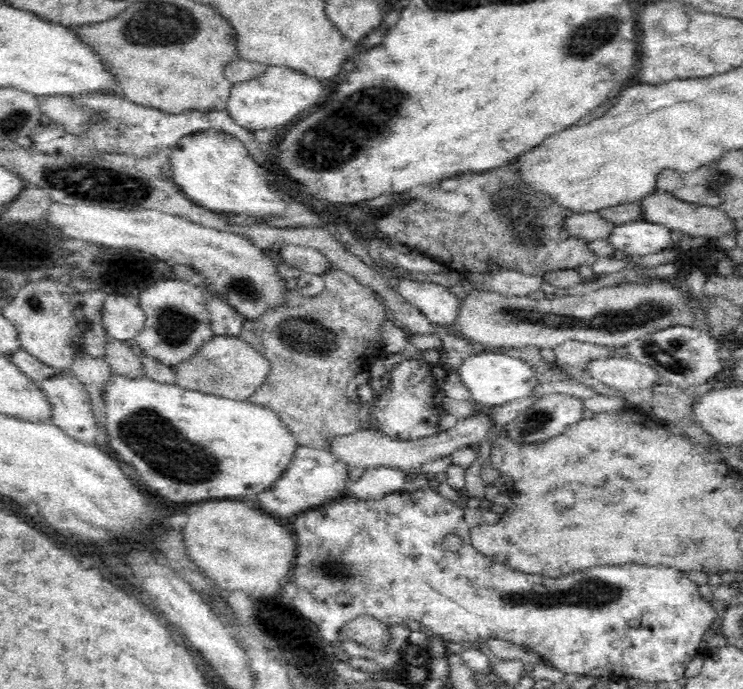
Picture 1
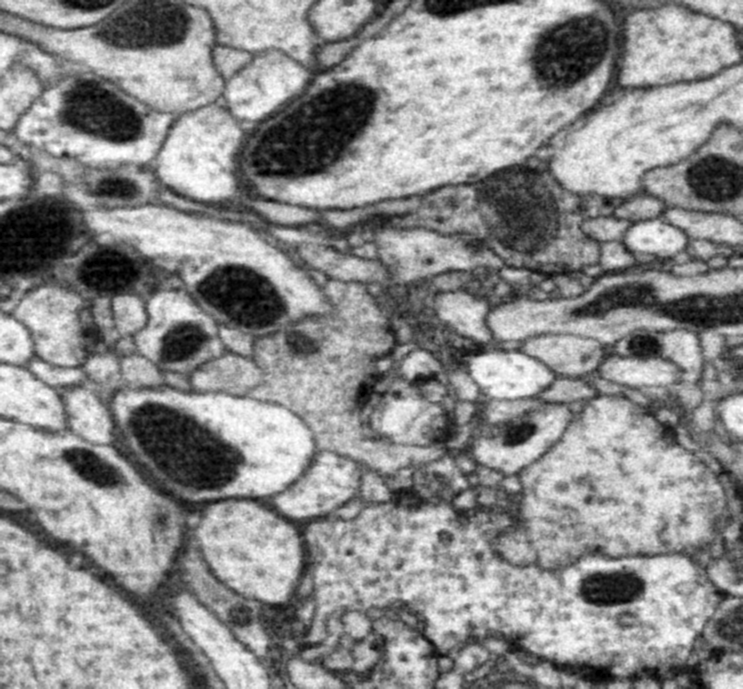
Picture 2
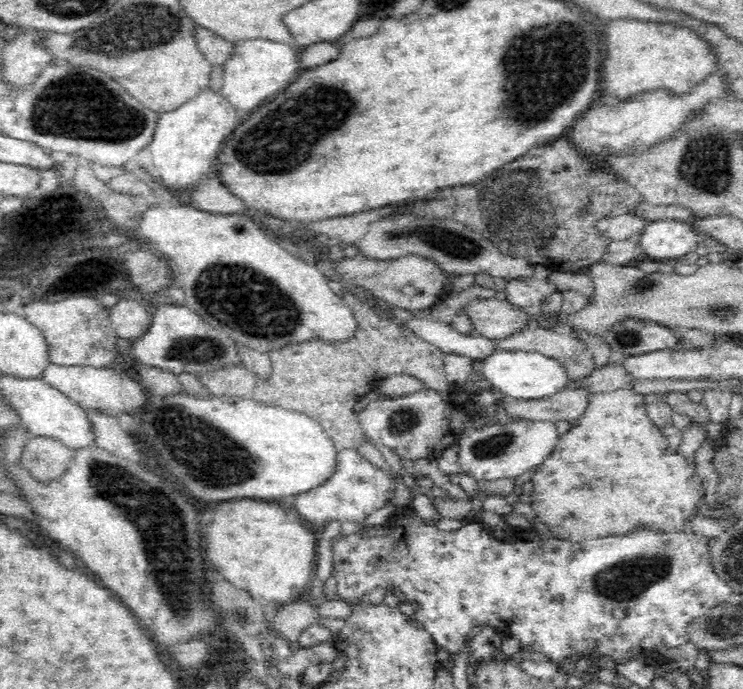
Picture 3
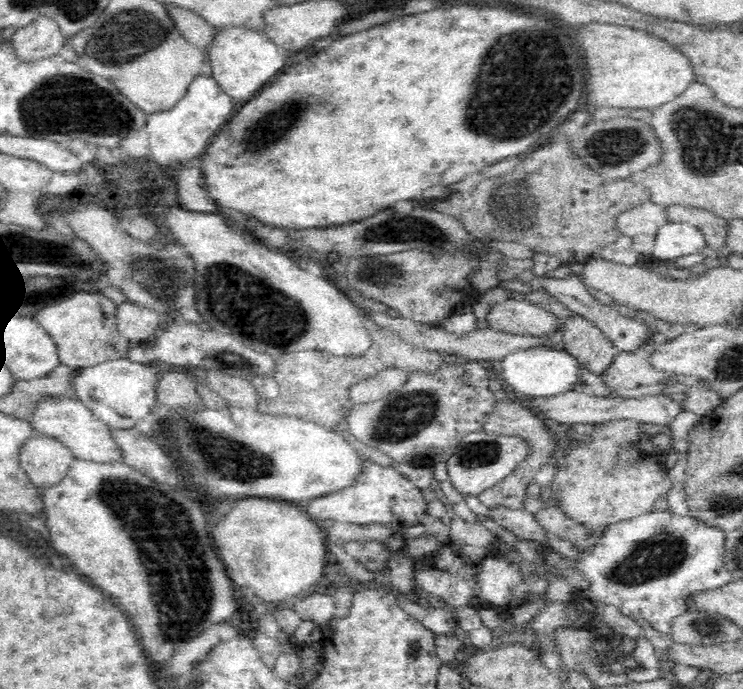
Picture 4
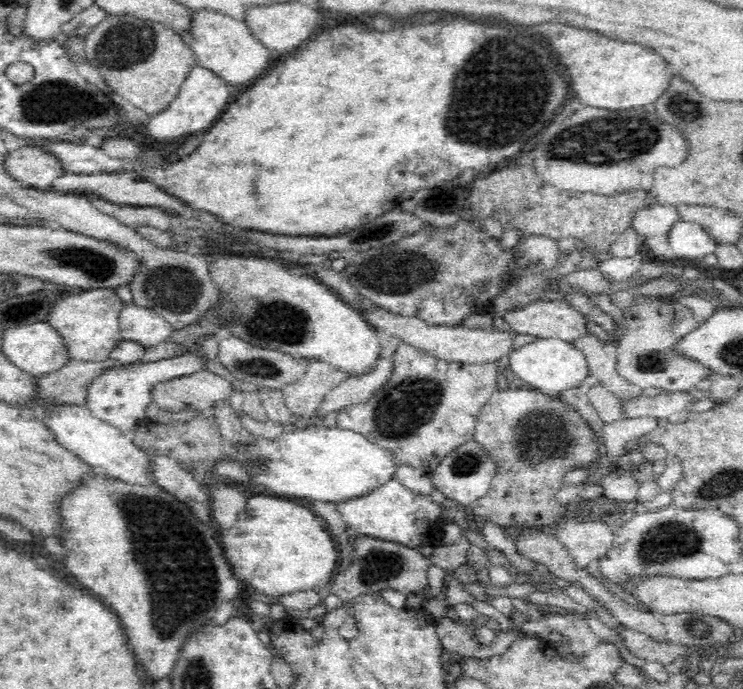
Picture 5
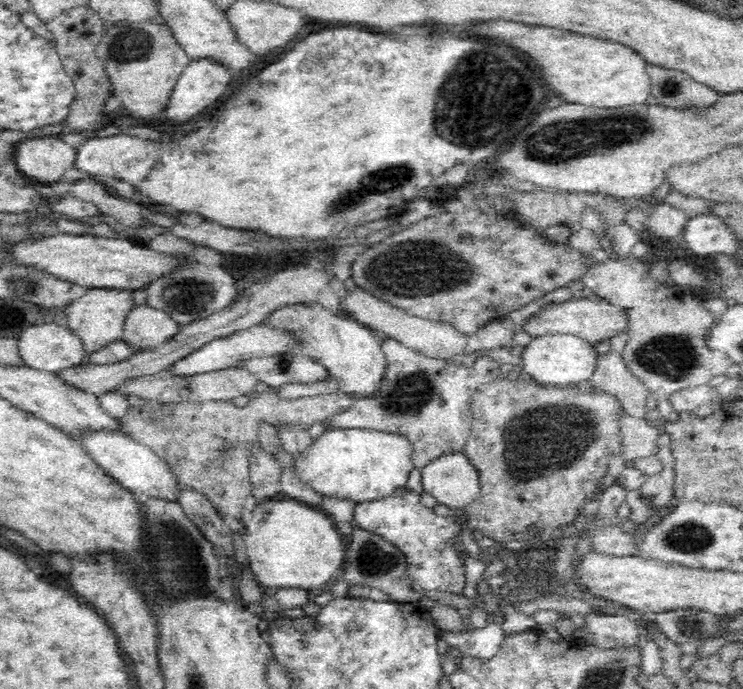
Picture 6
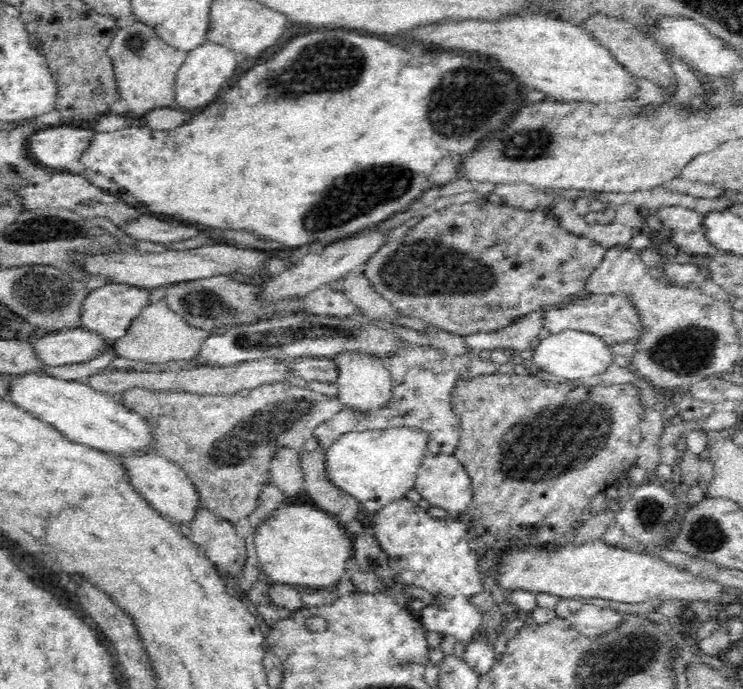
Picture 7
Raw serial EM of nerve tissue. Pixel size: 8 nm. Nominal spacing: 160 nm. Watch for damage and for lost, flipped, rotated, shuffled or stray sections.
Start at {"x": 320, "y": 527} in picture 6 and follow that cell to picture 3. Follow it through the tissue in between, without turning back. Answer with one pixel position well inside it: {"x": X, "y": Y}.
{"x": 255, "y": 546}

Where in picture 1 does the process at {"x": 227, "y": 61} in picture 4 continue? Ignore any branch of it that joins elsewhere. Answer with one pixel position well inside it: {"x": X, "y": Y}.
{"x": 280, "y": 94}

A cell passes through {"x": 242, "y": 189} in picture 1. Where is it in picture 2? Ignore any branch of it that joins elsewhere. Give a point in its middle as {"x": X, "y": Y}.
{"x": 198, "y": 160}

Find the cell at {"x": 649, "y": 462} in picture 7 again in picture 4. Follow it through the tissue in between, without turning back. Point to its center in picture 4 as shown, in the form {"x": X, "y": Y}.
{"x": 582, "y": 339}

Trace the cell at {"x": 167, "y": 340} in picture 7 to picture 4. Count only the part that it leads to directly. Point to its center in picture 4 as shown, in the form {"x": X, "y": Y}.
{"x": 137, "y": 323}

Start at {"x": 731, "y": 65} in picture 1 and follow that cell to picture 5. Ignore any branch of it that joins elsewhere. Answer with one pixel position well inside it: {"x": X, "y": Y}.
{"x": 605, "y": 74}

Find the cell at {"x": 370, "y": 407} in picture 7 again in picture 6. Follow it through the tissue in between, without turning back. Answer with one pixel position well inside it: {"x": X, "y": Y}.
{"x": 356, "y": 360}

